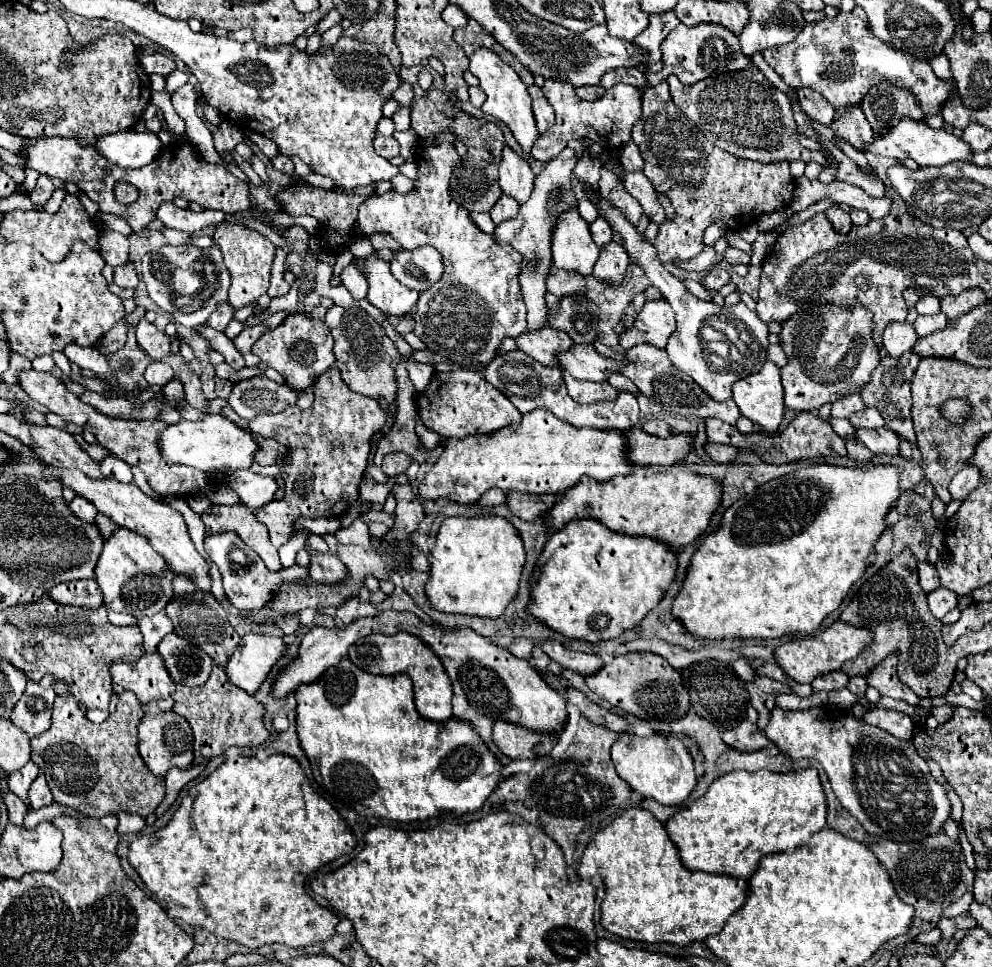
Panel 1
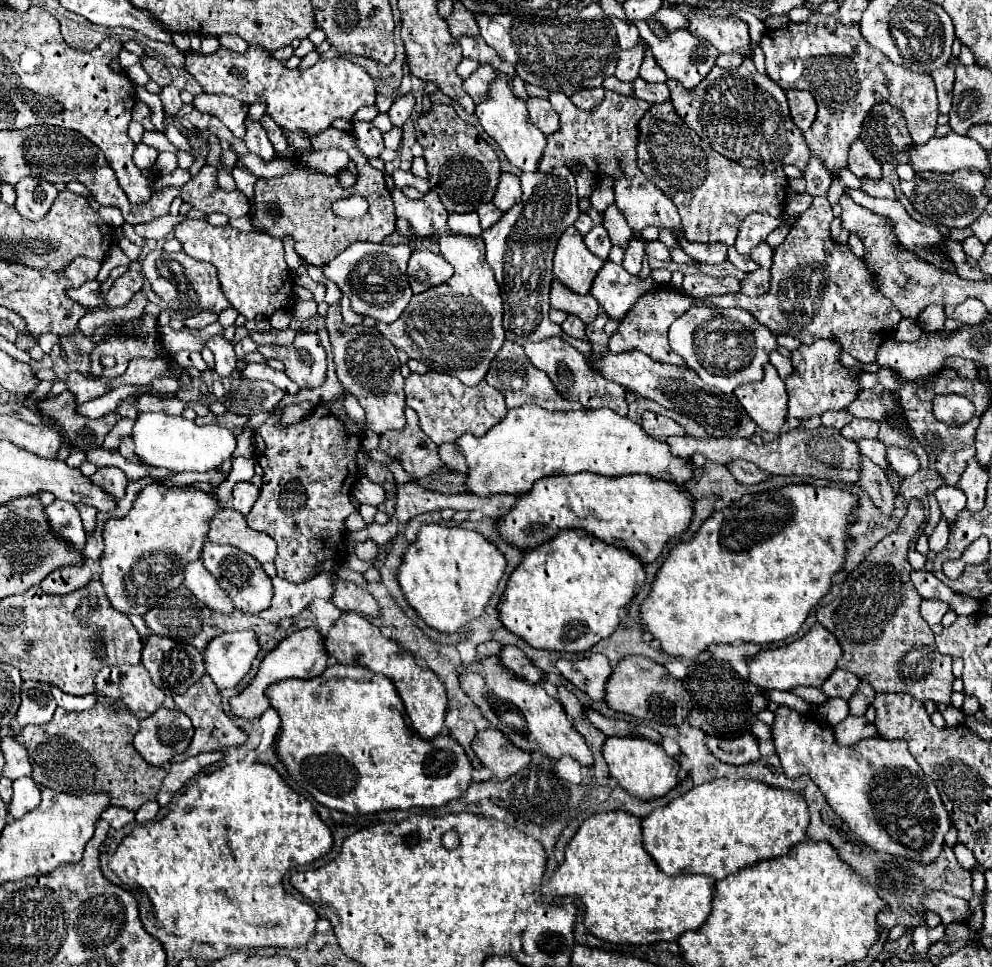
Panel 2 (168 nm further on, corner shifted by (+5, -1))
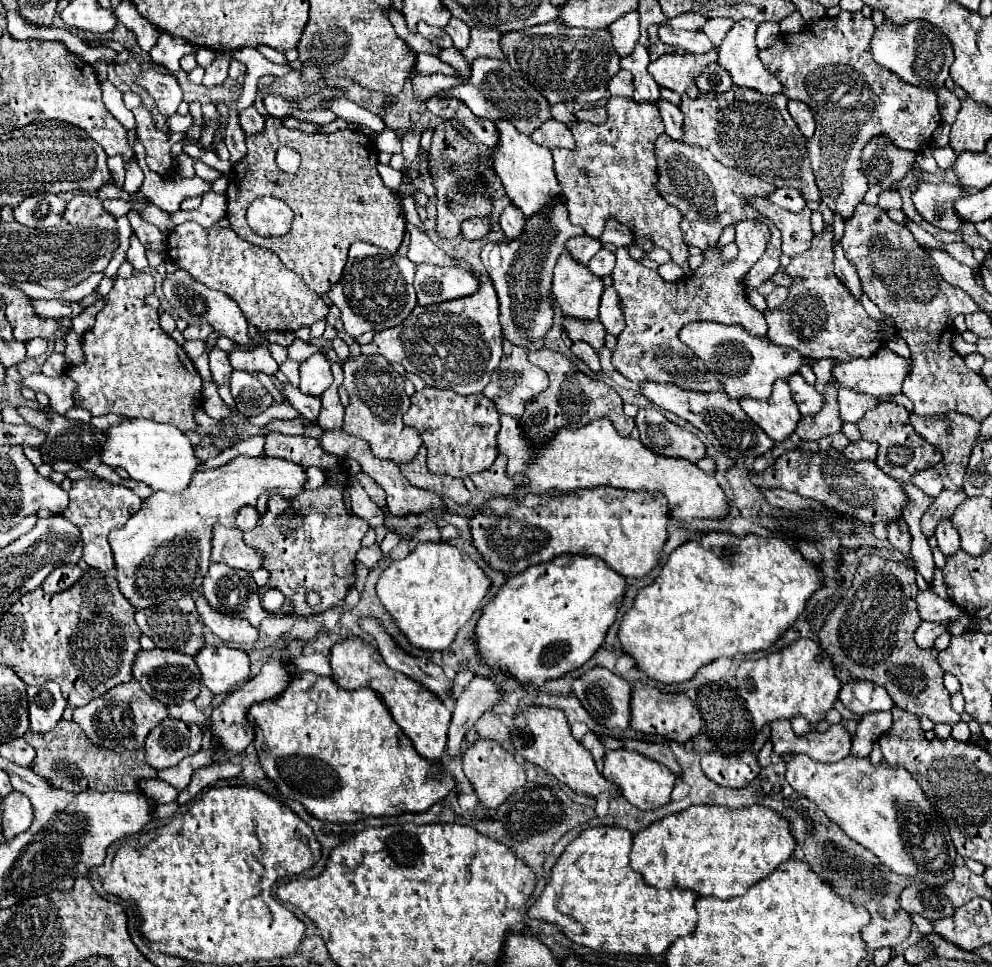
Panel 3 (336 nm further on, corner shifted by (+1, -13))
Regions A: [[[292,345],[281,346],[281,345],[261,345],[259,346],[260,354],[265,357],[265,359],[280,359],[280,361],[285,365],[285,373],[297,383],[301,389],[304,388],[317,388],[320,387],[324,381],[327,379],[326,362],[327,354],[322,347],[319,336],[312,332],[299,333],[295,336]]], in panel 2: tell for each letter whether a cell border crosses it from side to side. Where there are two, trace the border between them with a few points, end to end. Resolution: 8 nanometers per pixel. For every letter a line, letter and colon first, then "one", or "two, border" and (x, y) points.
A: one

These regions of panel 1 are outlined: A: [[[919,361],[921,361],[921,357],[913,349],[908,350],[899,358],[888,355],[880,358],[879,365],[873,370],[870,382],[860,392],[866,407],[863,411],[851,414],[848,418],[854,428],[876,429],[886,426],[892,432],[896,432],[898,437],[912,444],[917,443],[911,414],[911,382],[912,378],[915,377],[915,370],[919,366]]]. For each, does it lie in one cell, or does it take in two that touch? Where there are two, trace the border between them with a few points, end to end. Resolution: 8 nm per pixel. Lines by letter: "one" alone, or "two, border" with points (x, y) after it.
A: two, border (866, 407), (874, 407), (880, 413), (886, 425)

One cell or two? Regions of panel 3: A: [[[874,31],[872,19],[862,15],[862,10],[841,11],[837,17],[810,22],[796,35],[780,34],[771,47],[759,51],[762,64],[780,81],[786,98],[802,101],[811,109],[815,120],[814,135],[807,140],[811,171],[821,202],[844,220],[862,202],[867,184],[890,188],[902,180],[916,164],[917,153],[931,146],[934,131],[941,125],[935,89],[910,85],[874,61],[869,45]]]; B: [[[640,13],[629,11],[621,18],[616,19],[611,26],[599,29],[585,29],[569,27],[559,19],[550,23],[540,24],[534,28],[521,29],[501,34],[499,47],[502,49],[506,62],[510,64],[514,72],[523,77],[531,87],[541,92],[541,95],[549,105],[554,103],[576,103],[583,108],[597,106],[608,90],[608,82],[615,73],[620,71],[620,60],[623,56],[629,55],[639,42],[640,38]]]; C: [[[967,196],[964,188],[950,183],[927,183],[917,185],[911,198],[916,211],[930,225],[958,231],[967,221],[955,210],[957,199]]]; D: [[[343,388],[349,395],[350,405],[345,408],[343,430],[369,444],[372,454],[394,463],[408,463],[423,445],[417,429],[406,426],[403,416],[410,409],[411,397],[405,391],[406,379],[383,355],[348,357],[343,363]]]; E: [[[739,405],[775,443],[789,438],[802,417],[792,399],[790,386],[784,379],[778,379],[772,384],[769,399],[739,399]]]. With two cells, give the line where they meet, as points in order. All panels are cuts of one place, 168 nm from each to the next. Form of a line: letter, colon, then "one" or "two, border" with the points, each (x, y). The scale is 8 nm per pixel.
A: two, border (916, 153), (898, 146), (885, 135), (875, 134), (860, 153), (859, 169), (866, 184)
B: two, border (609, 27), (611, 42), (620, 58)
C: one
D: one
E: one

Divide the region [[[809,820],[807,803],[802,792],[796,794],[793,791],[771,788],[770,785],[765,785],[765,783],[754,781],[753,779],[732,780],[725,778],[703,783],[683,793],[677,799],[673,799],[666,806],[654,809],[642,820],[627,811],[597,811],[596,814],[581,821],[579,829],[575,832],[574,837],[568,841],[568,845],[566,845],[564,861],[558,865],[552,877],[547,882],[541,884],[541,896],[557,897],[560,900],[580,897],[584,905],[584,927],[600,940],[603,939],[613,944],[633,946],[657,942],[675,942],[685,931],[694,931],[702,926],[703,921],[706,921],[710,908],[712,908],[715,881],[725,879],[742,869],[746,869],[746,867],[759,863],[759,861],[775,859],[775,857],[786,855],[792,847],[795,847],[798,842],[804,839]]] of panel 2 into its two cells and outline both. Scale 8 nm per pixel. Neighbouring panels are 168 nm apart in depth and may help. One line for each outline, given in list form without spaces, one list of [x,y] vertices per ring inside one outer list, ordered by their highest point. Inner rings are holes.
[[[716,779],[693,787],[640,820],[642,844],[659,871],[668,876],[700,874],[715,881],[767,859],[786,855],[806,835],[810,820],[804,794],[775,789],[753,779]]]
[[[619,810],[597,811],[583,819],[566,845],[564,861],[558,865],[552,877],[541,884],[541,896],[560,900],[580,897],[584,905],[584,927],[600,940],[633,946],[675,942],[685,931],[694,931],[706,921],[712,908],[715,880],[700,874],[668,876],[659,871],[642,844],[640,820],[627,811]]]

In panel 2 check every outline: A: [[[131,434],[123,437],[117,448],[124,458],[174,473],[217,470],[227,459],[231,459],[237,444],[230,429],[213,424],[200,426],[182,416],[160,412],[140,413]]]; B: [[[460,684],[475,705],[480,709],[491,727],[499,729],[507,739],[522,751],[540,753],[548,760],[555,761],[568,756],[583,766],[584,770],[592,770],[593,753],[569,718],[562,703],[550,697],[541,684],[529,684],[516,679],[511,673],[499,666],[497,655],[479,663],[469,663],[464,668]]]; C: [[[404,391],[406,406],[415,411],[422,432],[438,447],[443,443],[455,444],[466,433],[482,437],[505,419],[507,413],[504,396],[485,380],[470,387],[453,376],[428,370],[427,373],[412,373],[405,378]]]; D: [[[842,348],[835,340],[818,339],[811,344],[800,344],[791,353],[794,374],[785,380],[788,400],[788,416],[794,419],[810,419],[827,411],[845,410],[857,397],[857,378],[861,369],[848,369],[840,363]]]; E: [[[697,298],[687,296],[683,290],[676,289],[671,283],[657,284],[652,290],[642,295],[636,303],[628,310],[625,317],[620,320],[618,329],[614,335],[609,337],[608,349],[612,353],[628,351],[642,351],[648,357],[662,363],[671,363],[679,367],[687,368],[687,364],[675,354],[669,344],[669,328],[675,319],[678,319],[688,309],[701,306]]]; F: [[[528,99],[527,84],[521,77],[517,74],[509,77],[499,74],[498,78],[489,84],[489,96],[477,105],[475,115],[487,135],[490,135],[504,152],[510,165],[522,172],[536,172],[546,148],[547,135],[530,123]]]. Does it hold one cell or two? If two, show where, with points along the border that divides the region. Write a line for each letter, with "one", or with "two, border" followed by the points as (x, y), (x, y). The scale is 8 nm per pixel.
A: two, border (131, 436), (133, 453), (143, 462)
B: one
C: one
D: one
E: one
F: two, border (508, 77), (510, 90), (518, 98), (526, 102)

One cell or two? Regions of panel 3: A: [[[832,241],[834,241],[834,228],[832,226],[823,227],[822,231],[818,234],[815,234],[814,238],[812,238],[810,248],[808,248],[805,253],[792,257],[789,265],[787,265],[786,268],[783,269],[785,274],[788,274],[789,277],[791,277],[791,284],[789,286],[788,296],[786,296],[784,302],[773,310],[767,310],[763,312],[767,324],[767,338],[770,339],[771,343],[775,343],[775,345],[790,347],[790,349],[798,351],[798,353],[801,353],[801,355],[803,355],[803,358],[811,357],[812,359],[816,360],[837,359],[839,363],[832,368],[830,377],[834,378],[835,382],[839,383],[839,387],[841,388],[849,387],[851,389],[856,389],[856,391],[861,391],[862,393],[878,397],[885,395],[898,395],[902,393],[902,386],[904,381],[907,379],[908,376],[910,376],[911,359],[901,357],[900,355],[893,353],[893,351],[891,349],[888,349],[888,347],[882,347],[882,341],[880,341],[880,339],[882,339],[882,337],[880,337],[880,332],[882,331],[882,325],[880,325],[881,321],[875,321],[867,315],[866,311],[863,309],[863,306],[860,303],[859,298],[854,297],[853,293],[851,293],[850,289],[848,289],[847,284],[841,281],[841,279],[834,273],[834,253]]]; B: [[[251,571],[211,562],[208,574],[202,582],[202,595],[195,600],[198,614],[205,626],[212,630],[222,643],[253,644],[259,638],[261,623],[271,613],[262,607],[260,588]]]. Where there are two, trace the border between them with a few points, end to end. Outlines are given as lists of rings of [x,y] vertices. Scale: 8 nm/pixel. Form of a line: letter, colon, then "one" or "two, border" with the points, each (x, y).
A: two, border (882, 347), (869, 356), (839, 363)
B: two, border (203, 594), (214, 608), (227, 614), (245, 618), (259, 629)

